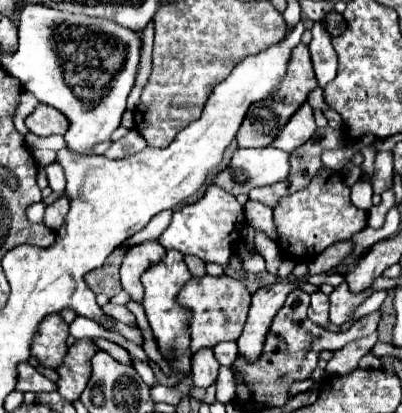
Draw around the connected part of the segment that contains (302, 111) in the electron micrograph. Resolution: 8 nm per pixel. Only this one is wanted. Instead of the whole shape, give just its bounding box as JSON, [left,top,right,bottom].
[273,103,317,153]

